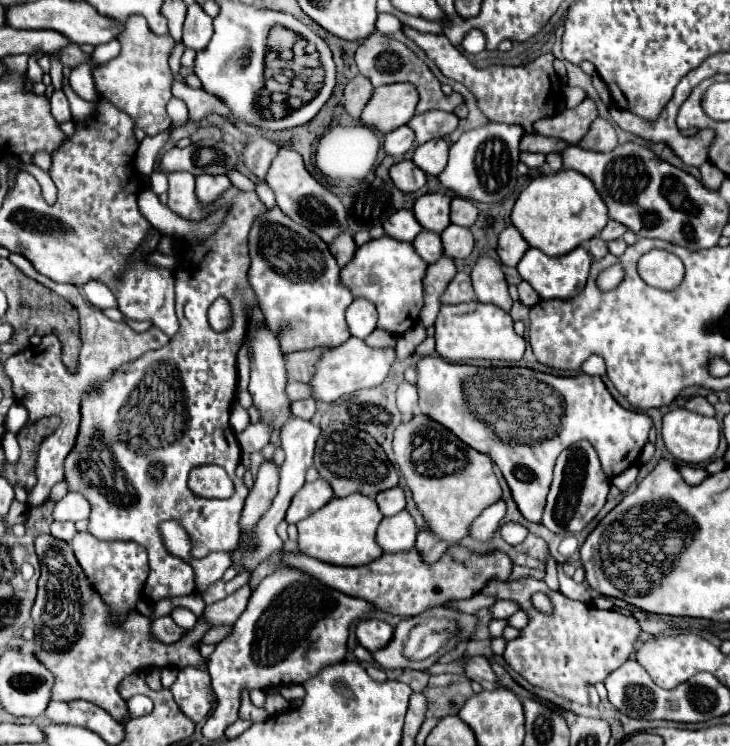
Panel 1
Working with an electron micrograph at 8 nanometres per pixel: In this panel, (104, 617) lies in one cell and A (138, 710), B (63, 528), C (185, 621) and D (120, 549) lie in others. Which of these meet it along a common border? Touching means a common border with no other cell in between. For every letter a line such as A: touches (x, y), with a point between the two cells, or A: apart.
A: touches (127, 709)
B: touches (59, 538)
C: touches (195, 624)
D: touches (96, 589)

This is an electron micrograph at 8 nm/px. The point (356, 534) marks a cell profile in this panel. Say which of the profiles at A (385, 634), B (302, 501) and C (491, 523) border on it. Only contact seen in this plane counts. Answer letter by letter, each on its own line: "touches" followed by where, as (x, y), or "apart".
A: apart
B: touches (316, 511)
C: apart

